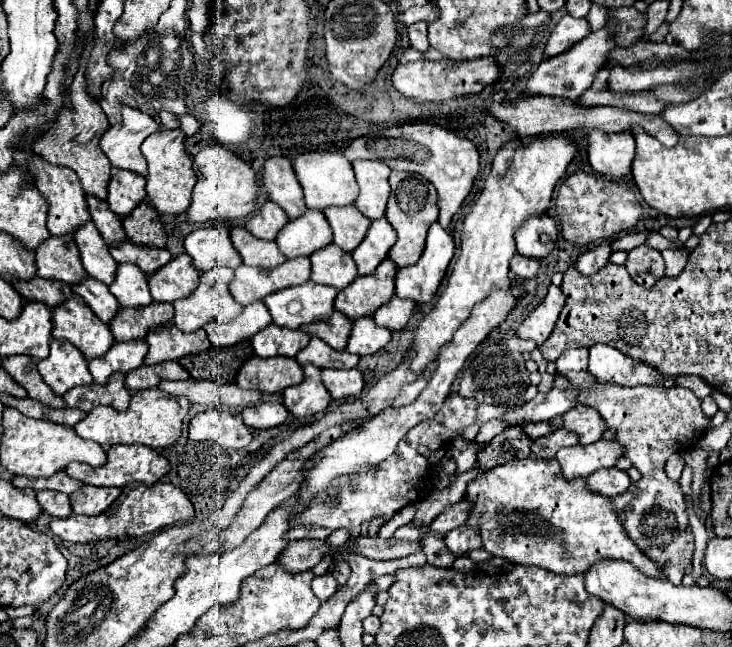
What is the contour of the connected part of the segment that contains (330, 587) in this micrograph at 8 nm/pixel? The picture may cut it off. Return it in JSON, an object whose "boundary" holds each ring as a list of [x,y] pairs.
{"boundary":[[[332,574],[316,576],[316,578],[312,580],[312,590],[314,590],[314,594],[316,594],[318,600],[326,602],[326,600],[330,600],[330,596],[338,590],[338,582],[334,580]]]}

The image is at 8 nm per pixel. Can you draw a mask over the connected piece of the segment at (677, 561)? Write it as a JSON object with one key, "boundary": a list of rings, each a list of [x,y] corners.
{"boundary":[[[604,384],[604,388],[608,388],[608,392],[604,392],[604,396],[592,396],[588,406],[600,412],[608,430],[614,432],[614,440],[624,446],[624,456],[642,474],[640,482],[632,484],[620,496],[610,498],[610,502],[630,540],[660,568],[664,574],[662,578],[680,584],[692,564],[694,536],[688,528],[686,496],[680,484],[666,476],[664,464],[670,454],[683,453],[694,447],[706,432],[710,418],[702,414],[700,398],[690,388],[624,388],[618,384]]]}

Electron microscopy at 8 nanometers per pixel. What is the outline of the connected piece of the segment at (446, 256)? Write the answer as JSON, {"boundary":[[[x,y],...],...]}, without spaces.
{"boundary":[[[434,222],[428,230],[428,238],[426,238],[426,248],[424,248],[424,254],[422,258],[412,264],[412,266],[404,266],[398,270],[396,274],[396,296],[400,298],[408,298],[408,300],[414,300],[414,302],[430,302],[446,274],[446,268],[450,264],[454,256],[454,240],[452,236],[440,228],[438,222]]]}

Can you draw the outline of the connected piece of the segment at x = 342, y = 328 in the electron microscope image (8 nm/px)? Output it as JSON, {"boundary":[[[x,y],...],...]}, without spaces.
{"boundary":[[[334,310],[334,314],[328,320],[304,324],[300,330],[310,334],[310,336],[318,336],[334,350],[344,350],[348,336],[350,336],[350,330],[352,330],[352,320],[348,316],[344,316],[342,312]]]}

